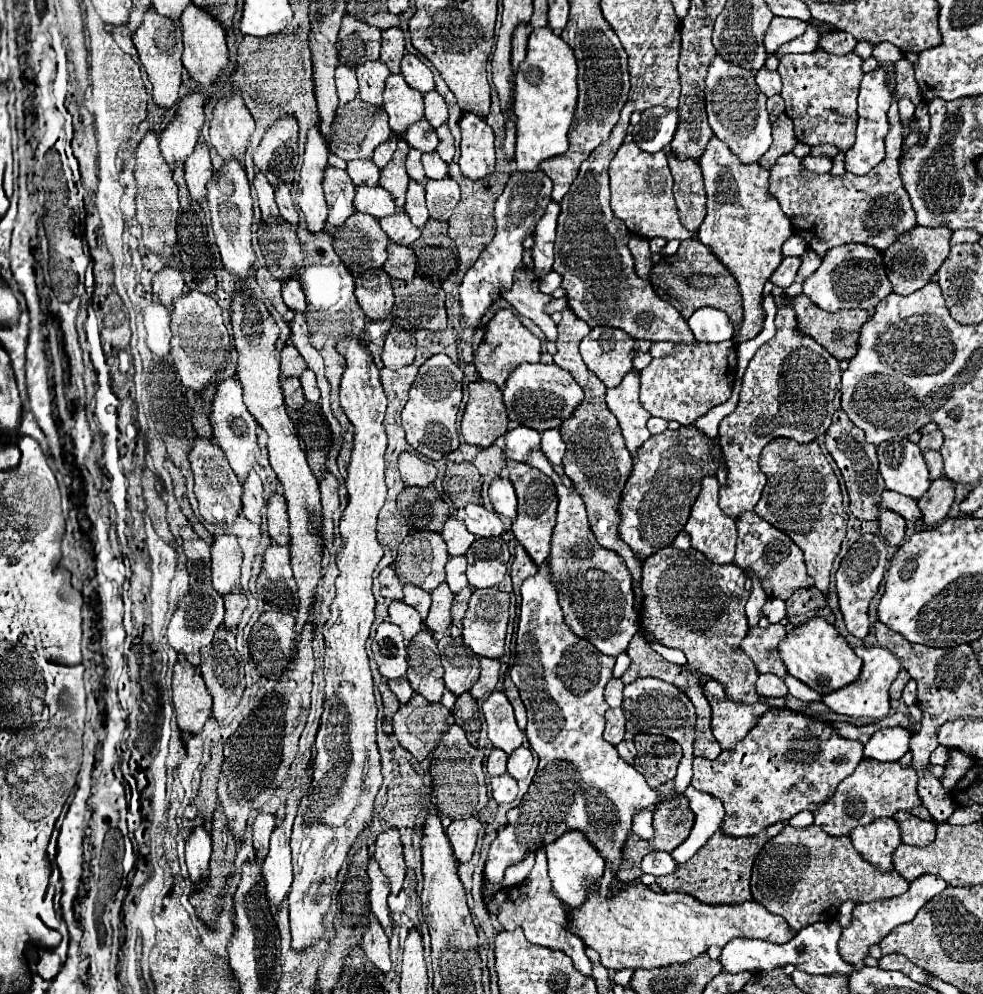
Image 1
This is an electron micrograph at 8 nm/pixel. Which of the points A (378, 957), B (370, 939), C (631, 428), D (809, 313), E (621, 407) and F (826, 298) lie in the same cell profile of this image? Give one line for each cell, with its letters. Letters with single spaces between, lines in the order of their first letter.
A B
C E
D
F

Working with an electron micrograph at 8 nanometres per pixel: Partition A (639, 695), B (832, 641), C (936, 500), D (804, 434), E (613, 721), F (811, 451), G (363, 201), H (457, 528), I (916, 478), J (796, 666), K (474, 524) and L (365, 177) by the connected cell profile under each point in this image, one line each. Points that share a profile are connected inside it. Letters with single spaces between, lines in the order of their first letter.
A
B J
C
D
E
F
G
H
I
K
L

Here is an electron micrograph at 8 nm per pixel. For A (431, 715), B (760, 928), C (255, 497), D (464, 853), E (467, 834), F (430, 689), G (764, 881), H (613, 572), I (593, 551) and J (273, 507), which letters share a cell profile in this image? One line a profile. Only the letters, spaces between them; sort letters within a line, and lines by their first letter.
A
B
C
D E
F
G
H I
J

